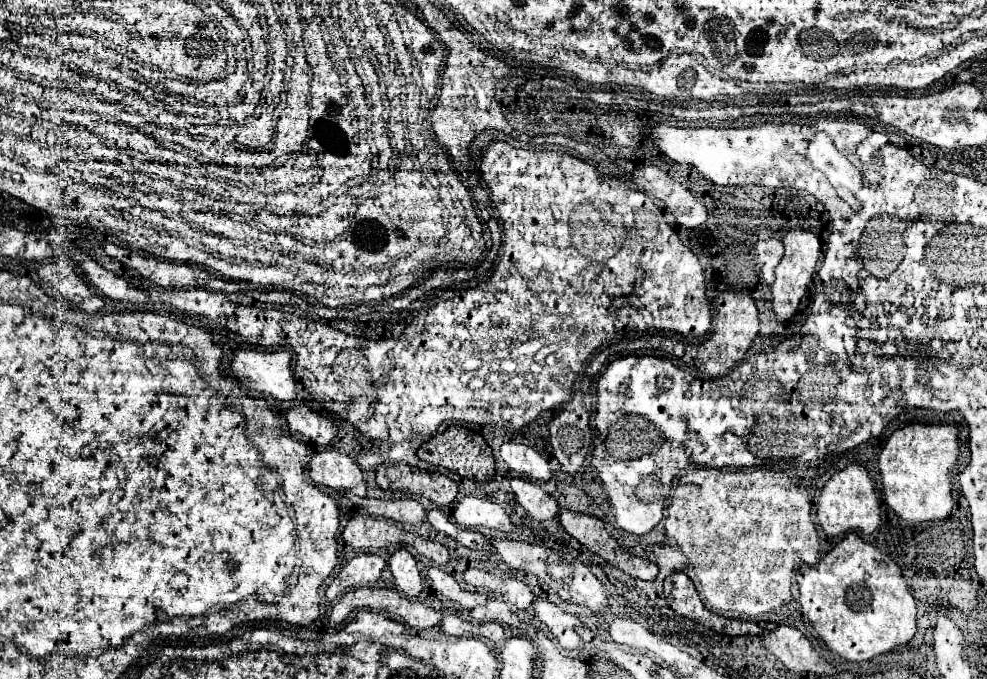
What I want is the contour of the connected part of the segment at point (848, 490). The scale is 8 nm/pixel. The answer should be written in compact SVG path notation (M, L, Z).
M852 463L846 469L832 475L832 479L824 485L820 493L816 517L818 517L818 525L822 527L822 531L830 537L856 531L856 529L862 533L872 533L880 525L880 503L876 499L868 471Z

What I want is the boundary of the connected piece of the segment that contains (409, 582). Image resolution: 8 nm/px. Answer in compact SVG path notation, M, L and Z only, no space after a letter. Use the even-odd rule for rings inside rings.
M402 547L390 557L390 571L394 575L394 581L400 591L404 591L408 597L416 597L422 591L420 583L420 571L416 567L414 557Z

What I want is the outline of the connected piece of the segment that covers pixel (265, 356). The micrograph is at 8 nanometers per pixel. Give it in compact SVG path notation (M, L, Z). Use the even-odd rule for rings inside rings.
M236 351L232 373L246 389L270 393L278 401L294 401L298 395L288 351Z

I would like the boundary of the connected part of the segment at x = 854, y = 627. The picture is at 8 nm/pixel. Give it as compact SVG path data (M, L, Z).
M848 533L816 565L804 565L796 577L800 585L800 605L804 617L808 617L814 627L818 627L818 635L824 637L824 643L830 647L830 651L846 655L848 661L868 661L876 655L888 653L894 647L908 643L916 633L916 603L900 567L890 555L870 543L864 543L856 533Z

